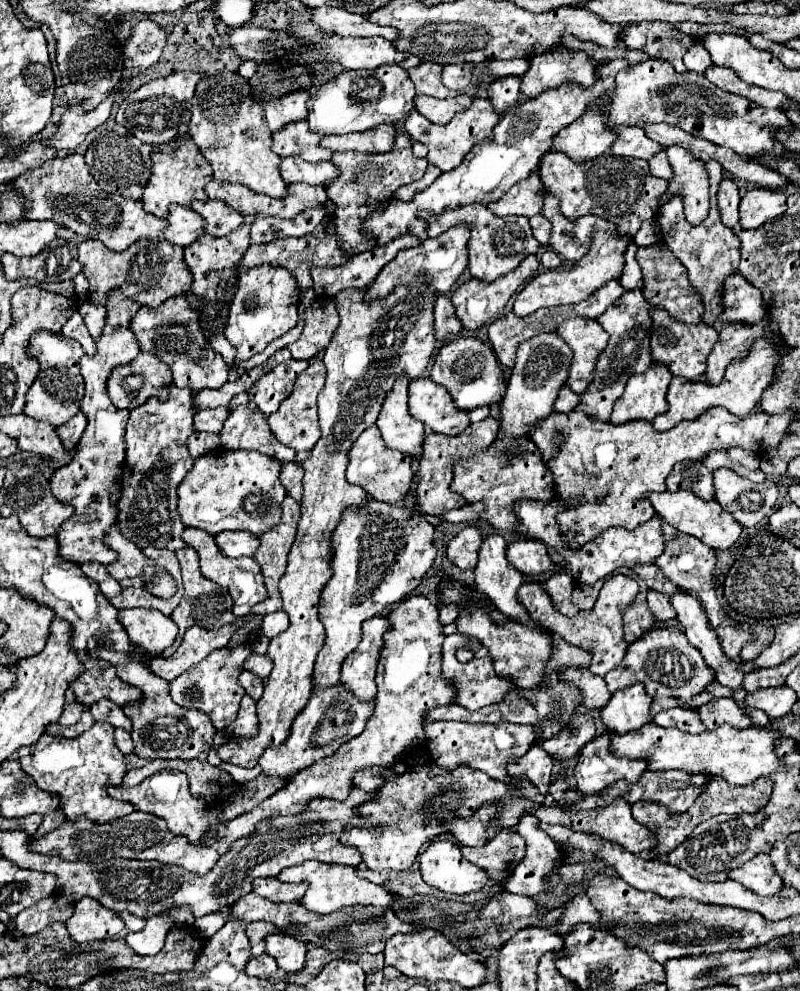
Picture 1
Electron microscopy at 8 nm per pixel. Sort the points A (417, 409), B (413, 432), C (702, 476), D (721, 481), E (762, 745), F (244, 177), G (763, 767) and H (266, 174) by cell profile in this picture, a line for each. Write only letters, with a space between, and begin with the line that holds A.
A
B
C
D
E G
F H

